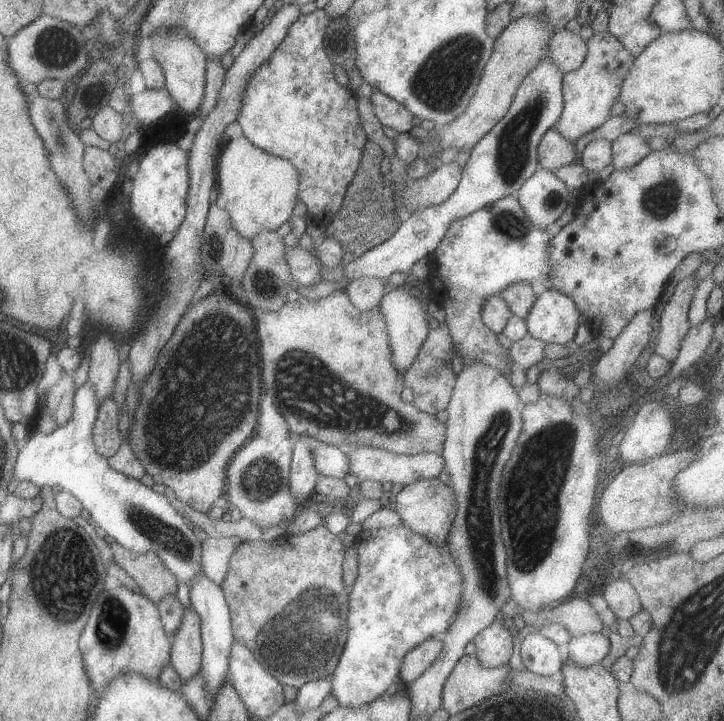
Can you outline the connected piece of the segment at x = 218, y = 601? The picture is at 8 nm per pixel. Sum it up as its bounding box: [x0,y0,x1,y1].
[189,572,235,696]

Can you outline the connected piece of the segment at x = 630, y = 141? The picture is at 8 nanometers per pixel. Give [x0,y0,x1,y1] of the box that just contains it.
[612,133,652,170]

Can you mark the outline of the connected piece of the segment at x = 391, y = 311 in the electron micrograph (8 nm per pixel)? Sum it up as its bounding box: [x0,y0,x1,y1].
[379,287,430,377]

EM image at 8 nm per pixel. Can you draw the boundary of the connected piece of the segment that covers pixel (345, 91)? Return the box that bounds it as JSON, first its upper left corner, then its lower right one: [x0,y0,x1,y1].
[236,9,369,227]

